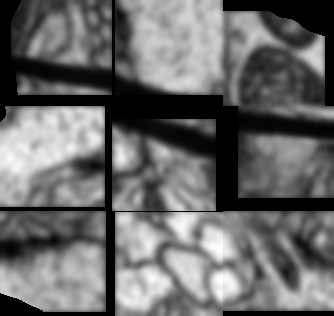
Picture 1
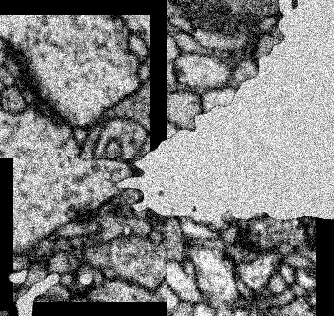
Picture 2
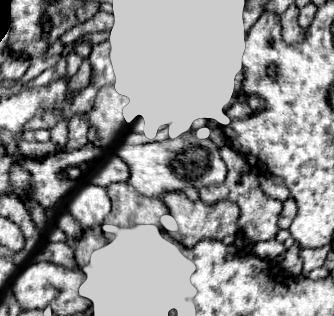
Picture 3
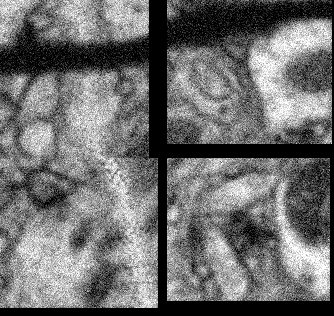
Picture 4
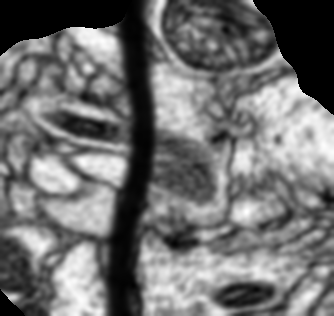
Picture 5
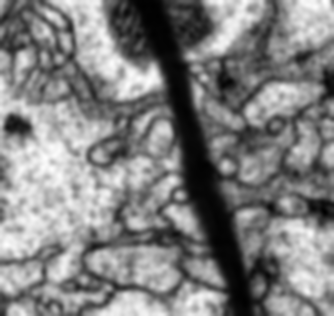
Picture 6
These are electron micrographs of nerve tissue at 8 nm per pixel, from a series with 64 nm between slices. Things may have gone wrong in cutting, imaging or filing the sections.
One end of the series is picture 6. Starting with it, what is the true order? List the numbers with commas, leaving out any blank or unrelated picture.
6, 4, 2, 1, 3, 5

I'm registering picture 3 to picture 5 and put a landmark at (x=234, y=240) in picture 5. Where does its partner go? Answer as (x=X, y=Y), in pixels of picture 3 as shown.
(x=276, y=72)

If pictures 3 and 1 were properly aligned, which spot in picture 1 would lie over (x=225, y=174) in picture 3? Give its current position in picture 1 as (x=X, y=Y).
(x=129, y=197)

